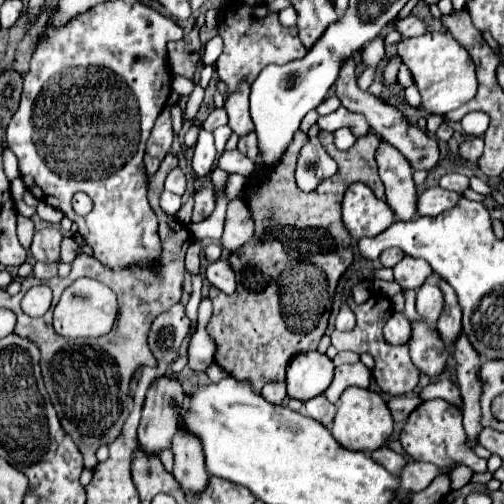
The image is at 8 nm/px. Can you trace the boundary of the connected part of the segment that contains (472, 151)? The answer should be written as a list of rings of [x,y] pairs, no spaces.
[[[465,138],[459,144],[459,156],[465,160],[477,160],[483,154],[483,138]]]

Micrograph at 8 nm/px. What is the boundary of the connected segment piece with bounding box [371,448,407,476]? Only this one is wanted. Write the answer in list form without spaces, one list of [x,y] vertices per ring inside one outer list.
[[[379,448],[379,450],[375,450],[373,454],[371,454],[371,458],[377,462],[377,464],[381,464],[387,472],[391,472],[393,476],[399,476],[401,474],[401,470],[405,468],[405,458],[401,456],[401,454],[395,454],[395,452],[391,452],[391,450],[387,450],[387,448]]]

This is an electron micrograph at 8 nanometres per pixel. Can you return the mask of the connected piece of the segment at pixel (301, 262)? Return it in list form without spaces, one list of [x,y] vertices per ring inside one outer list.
[[[298,130],[294,134],[291,148],[287,148],[283,160],[269,172],[267,178],[263,178],[259,184],[253,182],[249,188],[247,206],[249,206],[251,218],[255,220],[255,240],[251,240],[251,244],[245,244],[243,248],[233,252],[229,258],[229,264],[237,272],[235,294],[211,298],[213,316],[207,324],[207,334],[215,340],[215,346],[217,346],[215,362],[233,378],[251,380],[251,384],[257,392],[267,382],[283,382],[285,370],[297,354],[317,350],[317,338],[313,338],[311,330],[317,326],[319,316],[331,304],[329,268],[333,268],[333,266],[347,268],[353,262],[355,242],[341,218],[341,200],[343,200],[345,188],[353,182],[365,182],[369,188],[373,188],[375,194],[379,194],[381,200],[385,200],[385,188],[377,176],[377,164],[375,164],[375,150],[381,144],[379,136],[375,136],[375,134],[361,136],[347,152],[341,152],[335,148],[331,132],[321,130],[317,138],[319,138],[321,146],[325,148],[325,152],[329,156],[333,156],[333,160],[337,162],[337,166],[339,166],[337,174],[321,180],[313,192],[303,192],[297,186],[297,182],[295,182],[297,156],[299,156],[303,144],[309,142],[309,136]]]

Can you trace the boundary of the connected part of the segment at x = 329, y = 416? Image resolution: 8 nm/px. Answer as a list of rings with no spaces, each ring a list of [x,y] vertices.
[[[323,394],[321,396],[315,396],[315,398],[311,398],[311,400],[305,402],[305,414],[311,416],[313,420],[325,424],[325,426],[333,422],[335,412],[337,412],[337,408]]]

